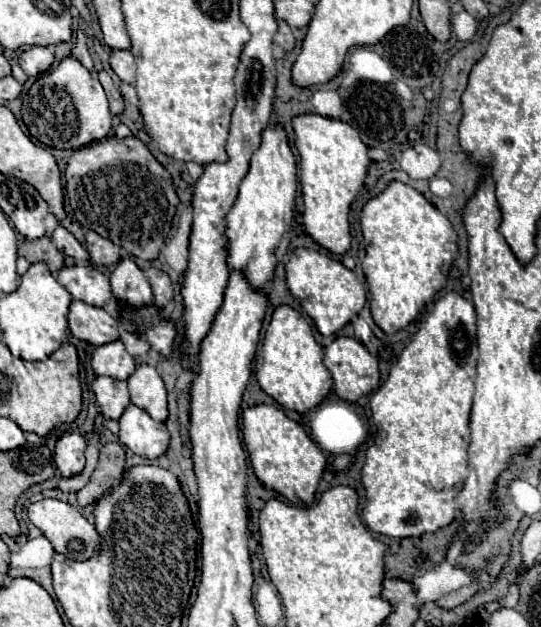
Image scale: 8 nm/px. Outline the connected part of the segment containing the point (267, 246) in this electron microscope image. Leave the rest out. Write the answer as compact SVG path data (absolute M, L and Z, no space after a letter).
M281 125L267 127L261 133L261 145L251 157L249 173L245 175L239 197L227 215L227 261L229 269L239 269L257 289L273 277L273 269L287 253L293 233L293 211L297 195L297 163L289 147L287 133Z

